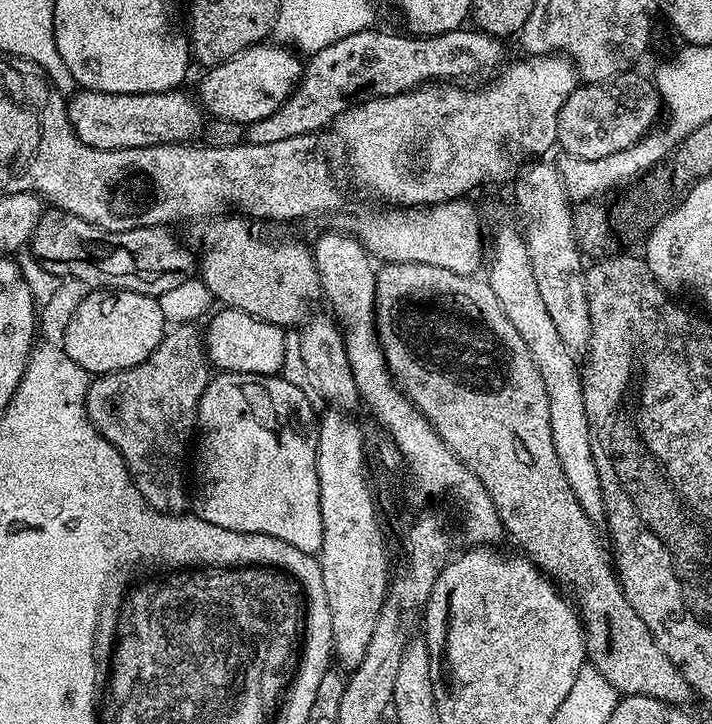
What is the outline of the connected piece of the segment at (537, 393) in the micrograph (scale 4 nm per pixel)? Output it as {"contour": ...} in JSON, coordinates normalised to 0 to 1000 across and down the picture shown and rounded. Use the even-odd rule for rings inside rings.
{"contour":[[[581,362],[539,365],[528,377],[528,460],[534,463],[539,499],[545,503],[545,511],[551,517],[556,535],[563,541],[569,541],[573,554],[597,575],[604,588],[610,588],[615,605],[621,605],[621,610],[626,610],[626,616],[632,616],[632,622],[638,622],[643,634],[667,655],[671,666],[677,666],[677,671],[683,674],[683,682],[688,682],[688,693],[694,693],[709,736],[715,742],[721,740],[730,750],[729,761],[801,825],[809,844],[815,847],[815,860],[820,863],[820,898],[824,916],[837,923],[840,931],[846,931],[846,936],[851,936],[851,942],[857,942],[857,948],[862,948],[862,953],[871,961],[906,961],[924,964],[937,972],[965,974],[968,971],[965,967],[973,965],[975,961],[971,948],[963,942],[963,936],[958,936],[947,914],[941,914],[941,909],[930,903],[930,892],[919,887],[907,859],[896,854],[890,837],[879,831],[879,820],[869,801],[865,800],[865,787],[851,764],[850,753],[848,757],[843,753],[843,743],[837,738],[838,725],[823,713],[822,706],[812,696],[812,689],[801,677],[799,667],[795,666],[789,642],[778,622],[778,601],[772,597],[772,555],[767,550],[767,533],[761,528],[761,517],[756,517],[756,506],[750,506],[750,494],[739,472],[733,472],[733,461],[728,461],[716,439],[711,439],[705,428],[705,417],[699,417],[699,406],[694,406],[684,385],[638,378],[638,373],[621,373],[621,367],[598,367]]]}

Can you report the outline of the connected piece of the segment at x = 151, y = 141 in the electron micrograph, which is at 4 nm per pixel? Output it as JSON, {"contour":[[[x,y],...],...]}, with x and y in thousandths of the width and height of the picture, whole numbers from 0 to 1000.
{"contour":[[[112,124],[94,140],[96,162],[107,189],[138,207],[205,204],[223,199],[263,199],[288,181],[289,160],[279,142],[258,124],[154,130]]]}

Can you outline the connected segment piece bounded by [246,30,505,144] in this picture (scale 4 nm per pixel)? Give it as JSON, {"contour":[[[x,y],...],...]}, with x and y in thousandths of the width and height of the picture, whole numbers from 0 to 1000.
{"contour":[[[515,41],[492,47],[456,68],[437,73],[426,90],[421,113],[404,140],[389,155],[379,157],[379,163],[347,173],[347,198],[372,199],[414,188],[437,188],[448,184],[448,177],[473,166],[482,157],[486,141],[501,135],[558,133],[562,127],[588,122],[591,116],[622,112],[618,99],[635,99],[640,66],[646,66],[646,88],[652,88],[652,99],[659,99],[662,106],[663,94],[677,94],[680,102],[690,101],[691,94],[701,95],[702,81],[708,77],[709,57],[684,50],[677,43],[663,50],[663,66],[669,66],[669,72],[657,72],[657,55],[652,55],[652,50],[628,50],[625,44],[588,52],[566,48]]]}

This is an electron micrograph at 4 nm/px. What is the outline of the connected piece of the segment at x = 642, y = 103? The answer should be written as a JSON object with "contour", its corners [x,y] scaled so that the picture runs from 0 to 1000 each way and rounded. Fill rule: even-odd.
{"contour":[[[883,97],[858,113],[810,119],[784,157],[781,191],[785,203],[792,203],[791,209],[799,215],[824,221],[851,218],[890,202],[909,182],[914,182],[928,155],[920,115],[912,106],[909,110],[897,105],[893,97]]]}

